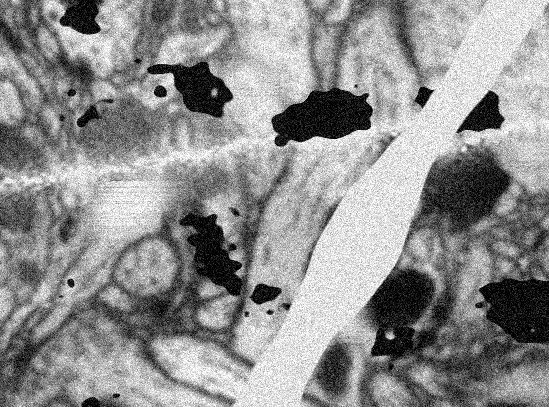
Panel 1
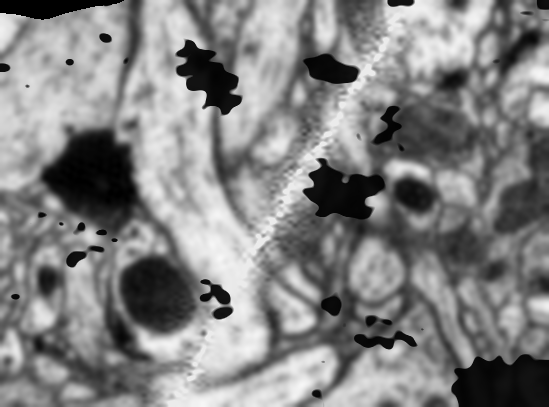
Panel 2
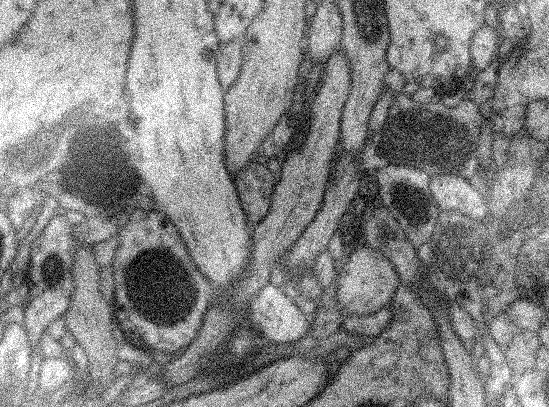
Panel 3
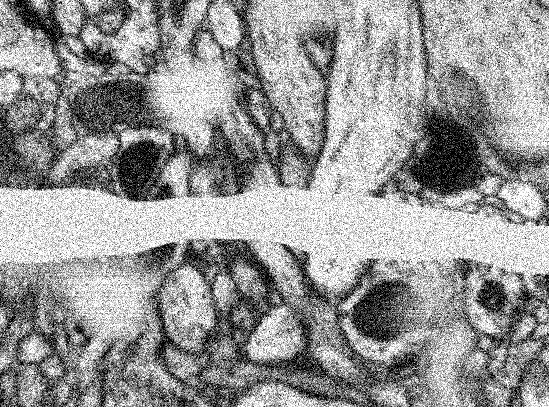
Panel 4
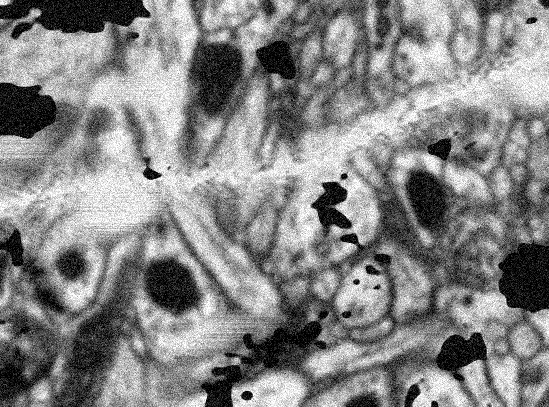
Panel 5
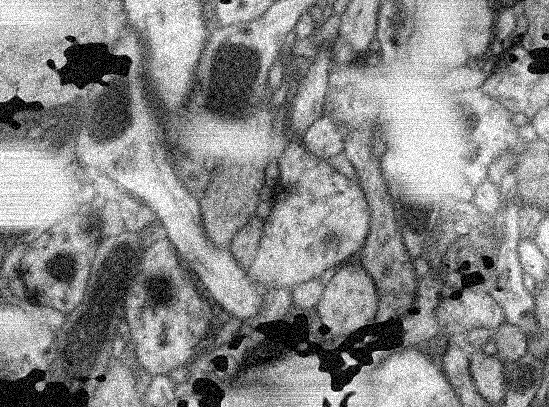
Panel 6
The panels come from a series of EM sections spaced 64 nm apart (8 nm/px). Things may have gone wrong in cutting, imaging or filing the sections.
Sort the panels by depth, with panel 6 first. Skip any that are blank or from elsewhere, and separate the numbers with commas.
6, 5, 4, 3, 2, 1

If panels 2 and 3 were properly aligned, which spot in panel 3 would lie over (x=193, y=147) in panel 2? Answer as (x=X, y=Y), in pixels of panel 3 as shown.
(x=198, y=138)

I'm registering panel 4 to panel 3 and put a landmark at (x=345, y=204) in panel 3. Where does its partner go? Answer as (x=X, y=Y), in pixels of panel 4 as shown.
(x=204, y=173)

